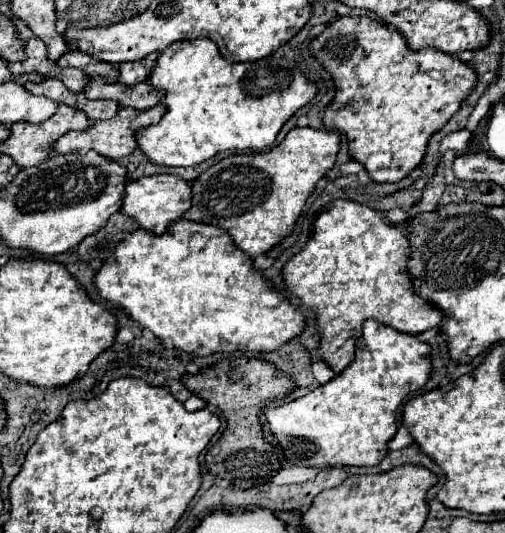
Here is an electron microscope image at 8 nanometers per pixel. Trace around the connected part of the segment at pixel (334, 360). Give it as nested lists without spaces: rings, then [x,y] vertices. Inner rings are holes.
[[[337,199],[329,211],[323,211],[317,217],[317,229],[313,229],[311,239],[307,241],[305,249],[297,253],[287,265],[283,267],[283,277],[287,287],[301,299],[303,305],[311,307],[319,317],[321,327],[321,349],[319,355],[323,361],[329,363],[329,367],[339,373],[343,371],[355,357],[355,347],[341,347],[345,341],[359,339],[361,327],[365,319],[377,319],[397,331],[405,331],[411,335],[419,335],[427,329],[439,327],[443,321],[443,311],[439,311],[435,305],[421,301],[421,297],[413,291],[411,275],[409,275],[409,233],[391,221],[381,211],[375,211],[367,205]]]

